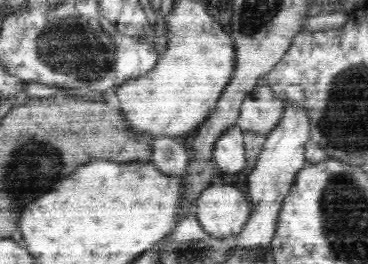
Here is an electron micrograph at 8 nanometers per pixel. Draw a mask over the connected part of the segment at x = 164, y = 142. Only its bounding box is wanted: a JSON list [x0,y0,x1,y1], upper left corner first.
[151,136,191,177]

